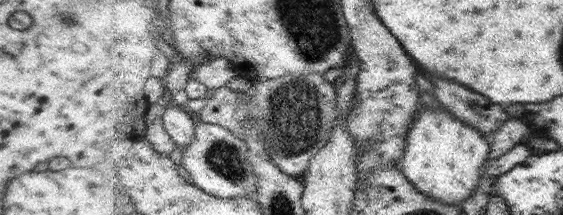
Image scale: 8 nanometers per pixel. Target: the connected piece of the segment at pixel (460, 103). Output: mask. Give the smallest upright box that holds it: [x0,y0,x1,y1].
[436,80,510,139]

